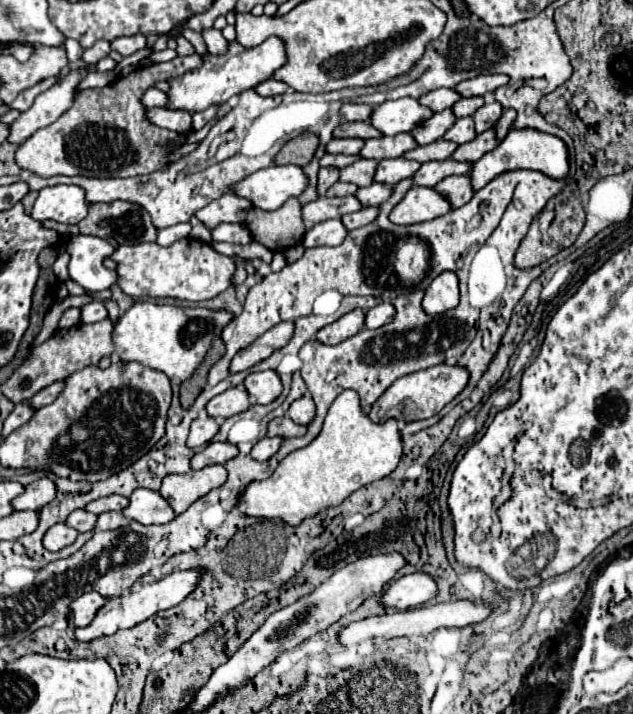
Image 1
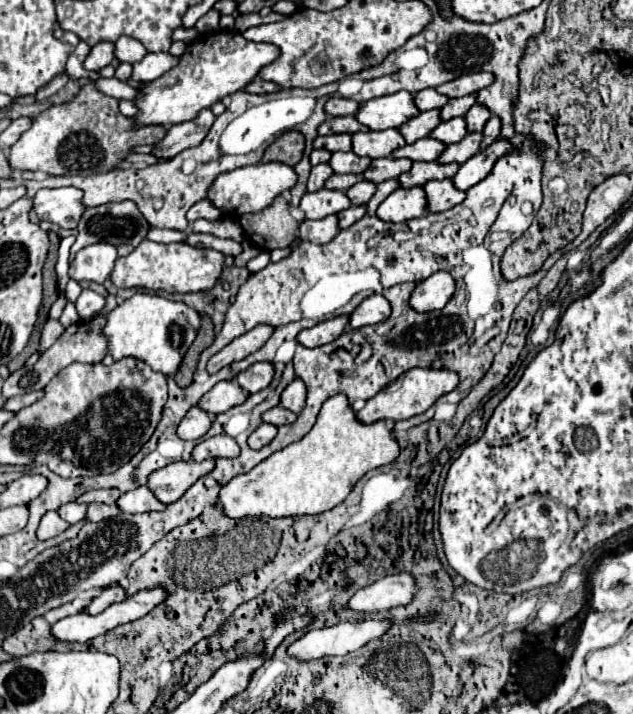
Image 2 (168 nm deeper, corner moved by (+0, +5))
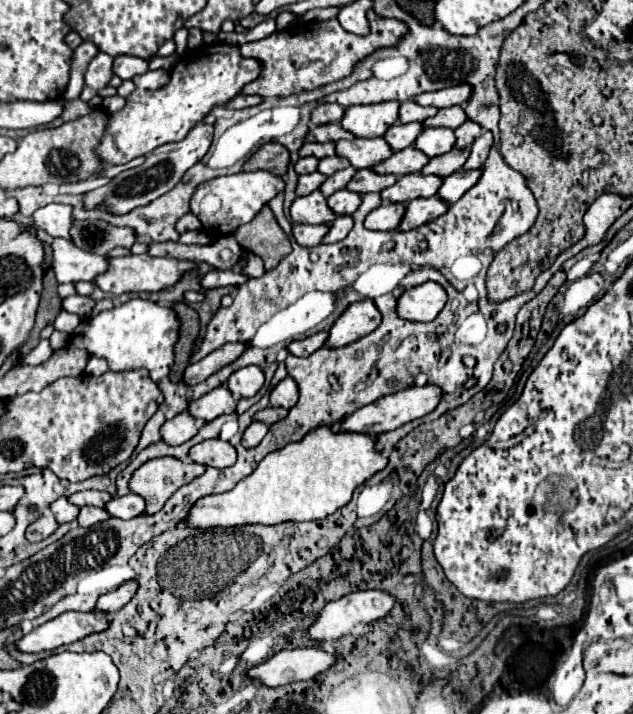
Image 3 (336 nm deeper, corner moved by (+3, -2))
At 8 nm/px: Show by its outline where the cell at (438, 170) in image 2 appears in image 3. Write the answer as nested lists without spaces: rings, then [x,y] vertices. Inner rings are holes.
[[[404,174],[398,182],[386,190],[382,190],[382,198],[390,202],[410,202],[414,198],[428,198],[438,192],[442,186],[440,176],[426,176],[426,174]]]

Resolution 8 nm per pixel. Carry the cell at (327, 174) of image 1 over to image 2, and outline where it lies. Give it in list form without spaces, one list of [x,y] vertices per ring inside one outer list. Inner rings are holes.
[[[327,163],[315,165],[311,167],[311,175],[307,181],[307,191],[319,191],[323,187],[323,183],[333,175],[333,169]]]

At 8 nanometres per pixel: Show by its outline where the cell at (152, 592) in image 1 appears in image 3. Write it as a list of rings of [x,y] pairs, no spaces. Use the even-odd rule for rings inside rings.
[[[64,612],[58,618],[34,628],[30,634],[22,636],[16,646],[22,652],[42,652],[54,650],[64,644],[78,642],[90,634],[104,632],[110,626],[106,616],[98,616],[94,612]]]

